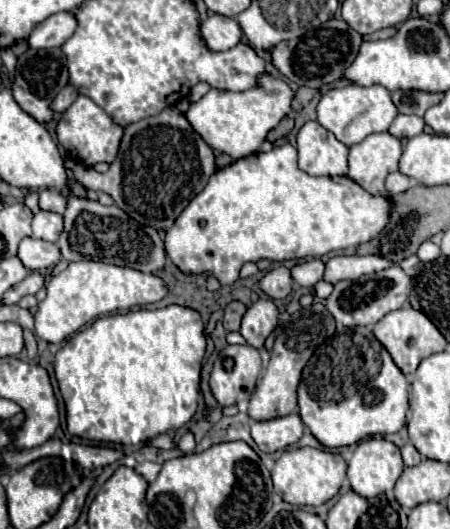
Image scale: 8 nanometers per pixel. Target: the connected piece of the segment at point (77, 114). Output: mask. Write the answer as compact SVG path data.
M78 95L78 99L56 121L56 137L58 137L60 145L66 149L68 155L72 155L74 159L78 159L80 163L84 163L88 167L92 167L100 161L112 163L116 159L122 133L124 133L124 129L120 125L116 125L104 113L104 109L100 109L90 97L84 97L84 95Z

